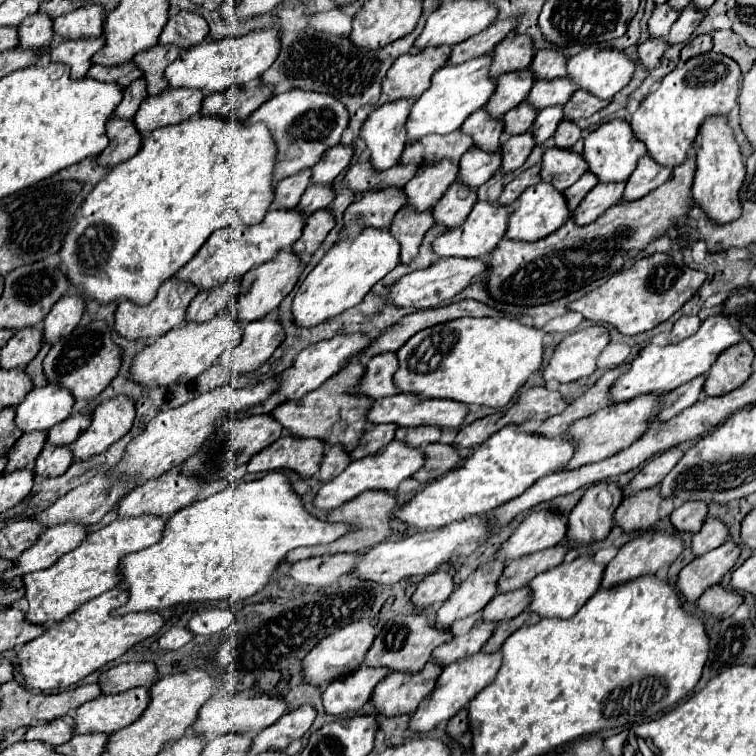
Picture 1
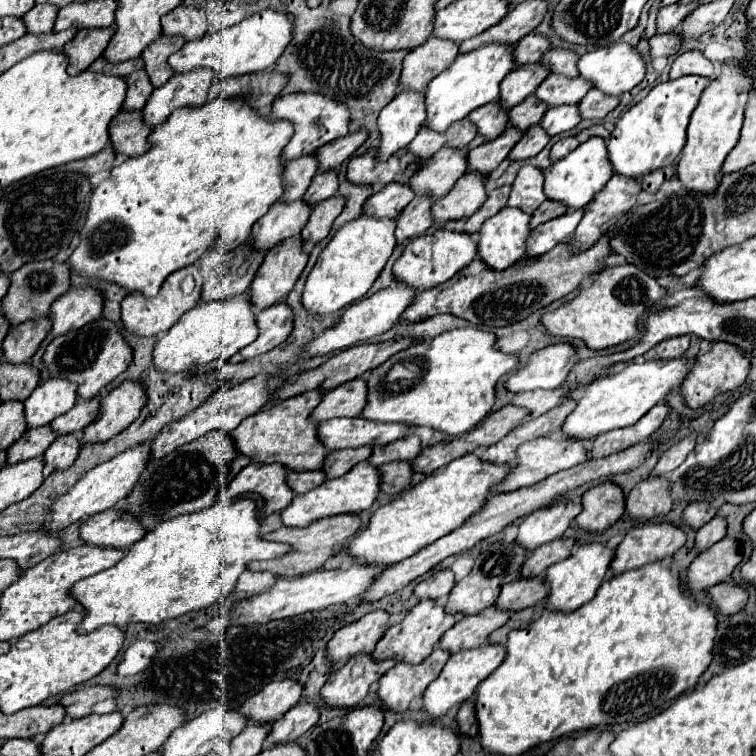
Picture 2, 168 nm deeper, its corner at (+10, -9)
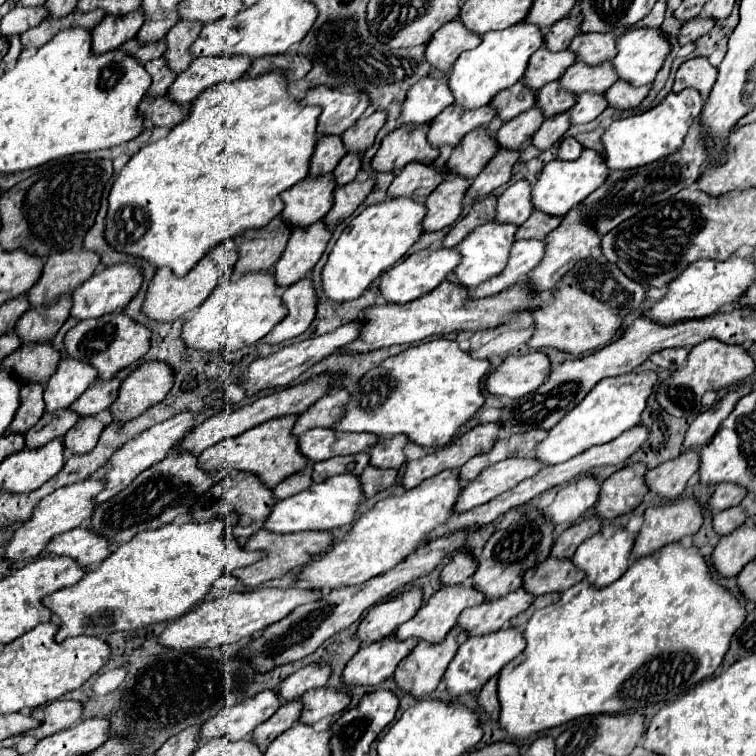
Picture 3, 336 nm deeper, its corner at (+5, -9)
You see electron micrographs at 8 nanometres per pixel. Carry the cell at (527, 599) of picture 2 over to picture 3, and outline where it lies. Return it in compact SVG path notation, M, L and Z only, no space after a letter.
M549 556L545 562L525 572L523 588L535 596L541 596L547 592L565 592L583 578L585 576L573 568L571 560L557 560L555 556Z

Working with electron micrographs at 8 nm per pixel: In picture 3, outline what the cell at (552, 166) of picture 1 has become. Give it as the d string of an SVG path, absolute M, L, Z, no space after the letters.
M519 180L511 184L503 194L497 196L497 216L495 222L499 224L523 224L531 212L531 184L527 180Z

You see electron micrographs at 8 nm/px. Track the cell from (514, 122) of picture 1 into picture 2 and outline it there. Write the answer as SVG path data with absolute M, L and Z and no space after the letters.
M528 96L522 104L514 106L508 112L508 122L510 122L512 128L518 128L518 130L526 132L530 126L540 122L540 118L546 110L548 110L548 106L542 104L536 96Z

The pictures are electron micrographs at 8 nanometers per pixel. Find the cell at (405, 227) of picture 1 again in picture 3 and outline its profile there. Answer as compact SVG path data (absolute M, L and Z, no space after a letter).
M451 176L451 178L443 180L425 202L429 212L425 216L423 228L427 232L433 232L433 230L441 230L445 226L451 226L463 210L463 198L465 198L469 186L471 186L471 180L461 178L461 176Z

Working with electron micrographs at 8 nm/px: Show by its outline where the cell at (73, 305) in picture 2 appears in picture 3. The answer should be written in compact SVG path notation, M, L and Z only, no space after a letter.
M129 262L105 266L103 270L95 272L89 280L85 280L77 290L73 290L71 316L79 318L79 320L89 320L89 318L99 318L99 316L111 314L117 308L123 310L133 300L133 296L139 292L141 284L143 284L143 272L139 266L133 266Z

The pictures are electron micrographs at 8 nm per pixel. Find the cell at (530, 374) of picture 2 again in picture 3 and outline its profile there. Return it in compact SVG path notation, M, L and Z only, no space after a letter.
M541 352L507 356L485 380L485 388L495 396L521 398L537 390L549 376L549 358Z

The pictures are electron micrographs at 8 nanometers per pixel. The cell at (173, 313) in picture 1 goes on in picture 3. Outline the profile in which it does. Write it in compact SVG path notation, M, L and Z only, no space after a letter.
M227 240L225 244L219 244L213 252L209 252L209 256L205 256L205 260L199 260L199 264L181 278L173 276L173 272L169 272L169 268L159 268L155 278L149 284L143 312L149 318L163 320L163 322L173 322L177 318L183 318L187 312L193 312L195 308L199 308L205 302L205 298L209 298L209 294L219 284L219 278L233 272L235 262L237 262L237 246L233 240Z

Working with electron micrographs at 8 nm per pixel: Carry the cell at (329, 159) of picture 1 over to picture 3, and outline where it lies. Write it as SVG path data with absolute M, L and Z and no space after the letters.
M381 110L369 114L369 116L359 118L359 120L343 134L343 140L345 140L347 150L349 150L349 152L351 152L351 150L365 152L367 148L371 148L373 142L375 142L377 132L379 132L381 126L385 124L385 120L387 120L387 116L385 116L385 112L381 112Z

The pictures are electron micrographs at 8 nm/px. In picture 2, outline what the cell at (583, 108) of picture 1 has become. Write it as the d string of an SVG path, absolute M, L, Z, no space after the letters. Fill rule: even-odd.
M592 88L584 100L580 100L578 108L580 108L580 116L582 118L590 118L590 120L602 120L610 110L614 110L618 106L620 98L616 96L604 96L600 94L596 88ZM606 106L606 112L604 112Z

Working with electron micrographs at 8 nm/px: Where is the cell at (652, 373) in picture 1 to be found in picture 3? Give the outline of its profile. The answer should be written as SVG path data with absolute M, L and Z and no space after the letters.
M629 372L615 378L601 380L585 398L581 404L577 404L571 412L567 412L537 444L535 458L541 460L545 466L561 464L581 452L585 452L591 446L605 444L625 430L639 424L641 412L645 410L647 398L653 392L653 384L657 382L655 372Z

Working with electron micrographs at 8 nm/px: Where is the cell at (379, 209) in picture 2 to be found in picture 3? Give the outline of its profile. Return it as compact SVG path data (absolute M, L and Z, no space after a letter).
M437 158L435 162L409 162L391 182L389 196L425 200L447 176L451 176L451 170L443 158Z

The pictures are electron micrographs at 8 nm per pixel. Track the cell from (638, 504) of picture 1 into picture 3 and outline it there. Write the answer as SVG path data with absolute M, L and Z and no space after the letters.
M695 448L683 450L677 458L671 458L647 472L647 486L663 498L677 498L687 480L699 468L699 454Z

